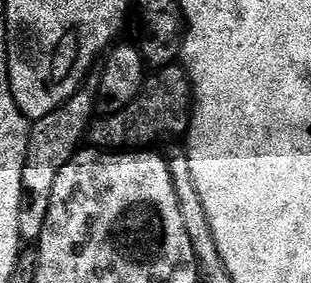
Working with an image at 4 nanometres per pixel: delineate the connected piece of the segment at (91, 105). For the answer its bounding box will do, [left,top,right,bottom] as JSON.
[20,69,101,241]

